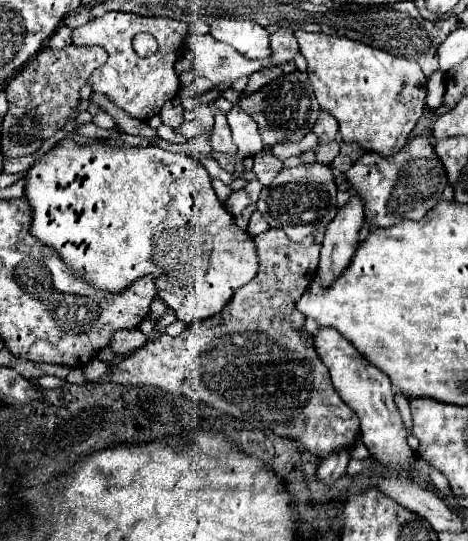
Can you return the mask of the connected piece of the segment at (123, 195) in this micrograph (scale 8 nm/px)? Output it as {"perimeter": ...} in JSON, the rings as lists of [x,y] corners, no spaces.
{"perimeter":[[[64,139],[28,169],[26,199],[34,215],[30,233],[52,247],[76,277],[106,293],[122,293],[134,281],[158,273],[158,265],[154,265],[154,241],[162,233],[170,233],[170,229],[186,233],[186,249],[190,249],[190,241],[198,241],[198,265],[194,269],[186,265],[186,289],[170,285],[170,289],[158,293],[158,299],[184,323],[218,315],[234,291],[250,283],[258,273],[258,255],[252,237],[234,223],[232,215],[218,201],[208,171],[182,153],[170,153],[154,145],[114,149],[102,141],[80,147]]]}

